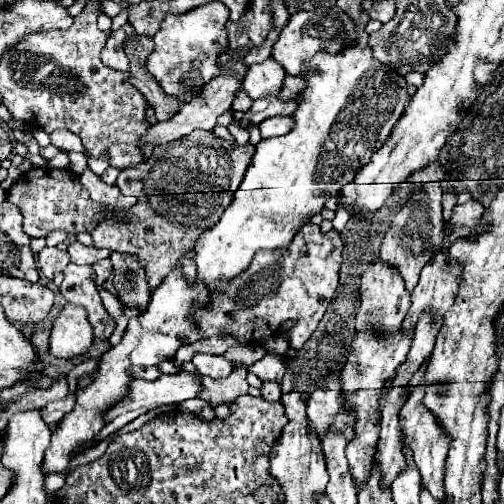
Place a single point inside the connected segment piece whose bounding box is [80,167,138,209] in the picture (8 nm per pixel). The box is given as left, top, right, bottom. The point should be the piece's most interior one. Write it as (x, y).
(108, 195)

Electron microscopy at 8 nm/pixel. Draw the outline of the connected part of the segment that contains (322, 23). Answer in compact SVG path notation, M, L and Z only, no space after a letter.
M330 7L330 11L298 11L280 31L270 55L282 63L290 75L298 75L306 57L312 57L318 51L342 51L350 39L354 39L354 25L342 15L342 11L338 11L338 7Z

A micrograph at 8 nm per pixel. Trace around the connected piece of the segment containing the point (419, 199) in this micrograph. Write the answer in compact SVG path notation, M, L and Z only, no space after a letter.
M438 181L414 183L414 191L412 191L410 199L394 215L394 221L384 235L384 241L380 247L380 259L384 263L392 263L394 267L398 267L402 279L406 281L406 291L412 291L418 283L420 269L434 257L434 249L438 249L438 241L442 241L442 189L440 189L440 183Z

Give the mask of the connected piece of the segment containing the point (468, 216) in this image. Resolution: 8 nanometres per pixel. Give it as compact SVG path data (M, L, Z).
M474 199L454 207L454 219L450 219L454 231L448 233L448 239L456 241L460 237L472 237L488 231L488 225L482 223L482 215L484 215L484 205L480 205Z

